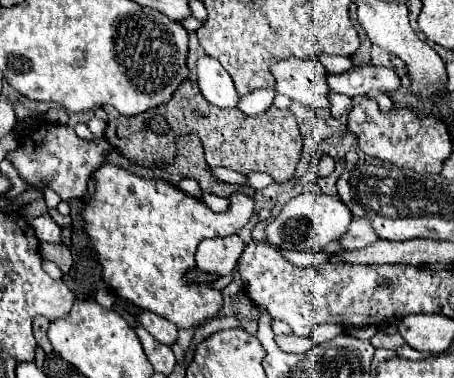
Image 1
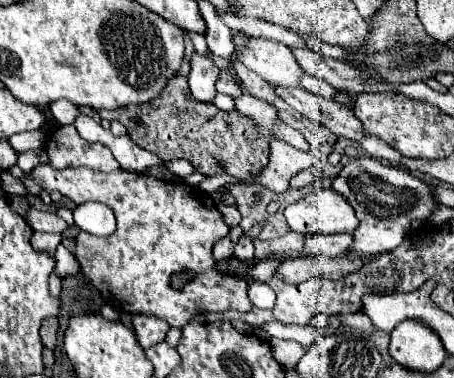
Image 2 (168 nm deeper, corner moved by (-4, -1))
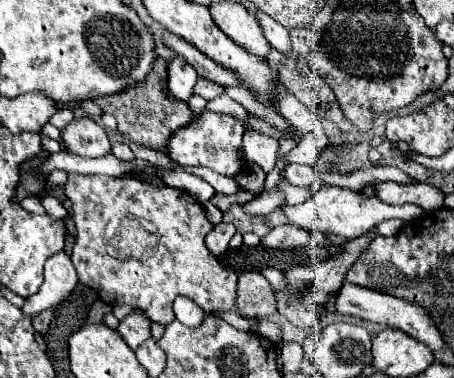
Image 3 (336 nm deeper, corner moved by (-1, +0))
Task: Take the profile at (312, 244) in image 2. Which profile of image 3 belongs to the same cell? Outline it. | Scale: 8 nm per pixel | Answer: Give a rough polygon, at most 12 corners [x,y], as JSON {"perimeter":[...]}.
{"perimeter":[[293,224],[273,226],[261,238],[265,248],[285,250],[325,244]]}

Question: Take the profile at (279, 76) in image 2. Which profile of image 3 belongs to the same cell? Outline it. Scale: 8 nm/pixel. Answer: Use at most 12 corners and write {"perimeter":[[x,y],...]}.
{"perimeter":[[241,2],[209,12],[229,38],[267,58],[269,44]]}

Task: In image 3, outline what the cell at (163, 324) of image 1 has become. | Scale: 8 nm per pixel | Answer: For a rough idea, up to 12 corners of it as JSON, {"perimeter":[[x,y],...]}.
{"perimeter":[[129,314],[117,332],[135,350],[151,338],[149,320]]}

